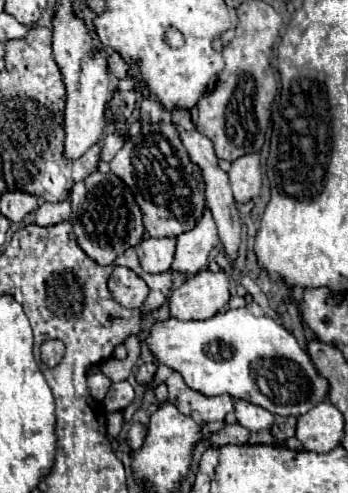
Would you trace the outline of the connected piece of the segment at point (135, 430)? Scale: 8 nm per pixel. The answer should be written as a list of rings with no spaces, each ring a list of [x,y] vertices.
[[[133,423],[133,425],[131,425],[131,429],[129,429],[129,447],[131,447],[133,451],[137,451],[137,449],[143,445],[145,433],[147,433],[147,429],[145,429],[141,423]]]

